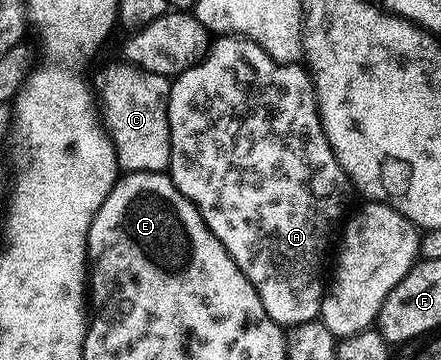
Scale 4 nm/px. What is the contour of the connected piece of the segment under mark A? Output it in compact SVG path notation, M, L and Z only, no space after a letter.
M223 35L215 38L211 42L209 51L205 57L196 65L192 65L187 71L181 71L179 75L170 84L170 100L168 101L168 121L170 122L170 166L168 174L170 180L176 185L176 189L180 189L180 193L184 193L184 197L188 197L196 205L196 209L202 214L202 219L208 225L208 229L220 241L220 245L224 245L226 252L232 257L232 261L236 261L236 265L244 273L244 277L248 277L248 281L252 281L252 285L256 289L256 293L260 297L260 301L264 305L264 309L268 313L268 317L272 317L280 325L293 325L296 323L308 323L319 318L322 309L322 297L324 294L324 275L322 279L322 266L326 263L326 250L330 247L330 234L343 222L346 211L346 194L351 194L352 184L350 178L344 173L344 169L334 156L334 150L330 147L326 134L322 129L322 119L318 116L318 100L314 97L314 83L310 80L310 72L301 66L292 63L278 63L272 57L268 57L268 53L264 53L264 49L260 49L250 39L243 39L232 35Z

